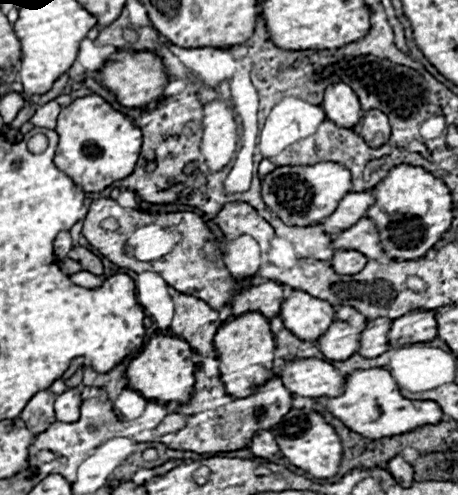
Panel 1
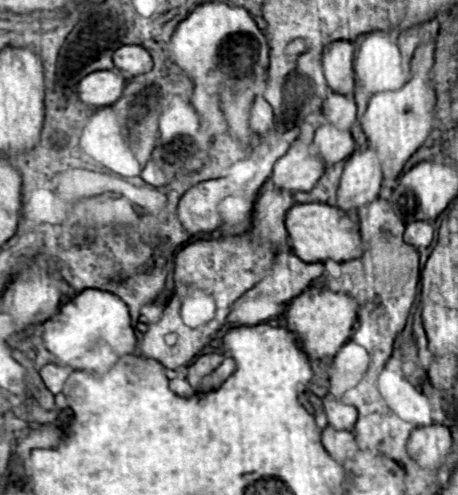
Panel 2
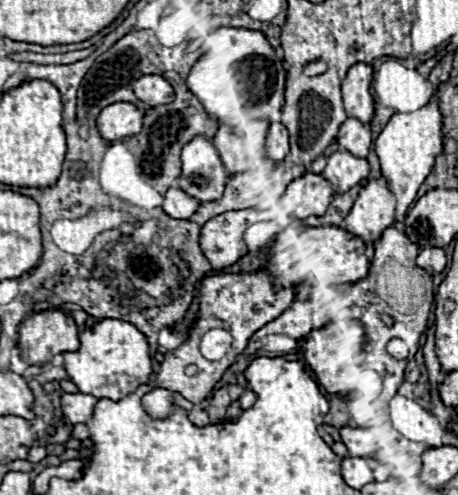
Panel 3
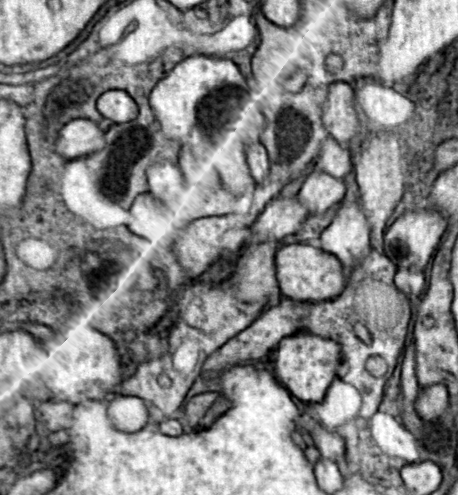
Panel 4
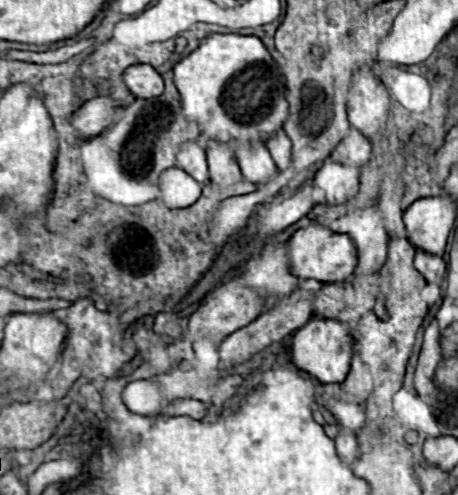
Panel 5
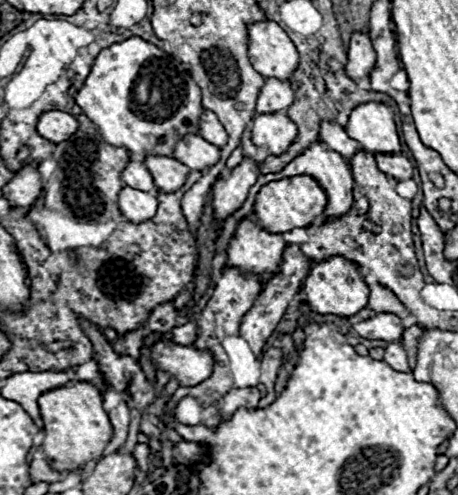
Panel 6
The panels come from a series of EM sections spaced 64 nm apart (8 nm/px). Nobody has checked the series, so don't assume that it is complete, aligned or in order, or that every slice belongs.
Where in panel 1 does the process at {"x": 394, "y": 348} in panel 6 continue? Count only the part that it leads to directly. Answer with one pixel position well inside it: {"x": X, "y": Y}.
{"x": 38, "y": 413}

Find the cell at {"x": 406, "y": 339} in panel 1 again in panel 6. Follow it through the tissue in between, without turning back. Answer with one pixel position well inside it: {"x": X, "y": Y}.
{"x": 272, "y": 52}

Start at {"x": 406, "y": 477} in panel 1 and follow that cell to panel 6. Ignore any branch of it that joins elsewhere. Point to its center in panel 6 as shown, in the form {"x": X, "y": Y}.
{"x": 362, "y": 57}

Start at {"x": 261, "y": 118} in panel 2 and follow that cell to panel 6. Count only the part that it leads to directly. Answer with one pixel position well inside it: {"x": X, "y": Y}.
{"x": 212, "y": 130}

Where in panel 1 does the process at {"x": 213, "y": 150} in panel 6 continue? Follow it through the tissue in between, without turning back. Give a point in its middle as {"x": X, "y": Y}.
{"x": 362, "y": 236}

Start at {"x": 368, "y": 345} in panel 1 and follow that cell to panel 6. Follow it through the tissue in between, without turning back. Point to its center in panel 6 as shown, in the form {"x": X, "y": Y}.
{"x": 275, "y": 96}

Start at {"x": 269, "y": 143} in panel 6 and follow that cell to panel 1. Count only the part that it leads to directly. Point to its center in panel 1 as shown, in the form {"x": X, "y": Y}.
{"x": 340, "y": 341}

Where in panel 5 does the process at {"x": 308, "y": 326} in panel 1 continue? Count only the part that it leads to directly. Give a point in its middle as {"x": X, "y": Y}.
{"x": 286, "y": 210}

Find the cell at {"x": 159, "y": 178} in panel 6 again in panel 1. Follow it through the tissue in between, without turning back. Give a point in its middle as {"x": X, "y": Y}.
{"x": 350, "y": 210}

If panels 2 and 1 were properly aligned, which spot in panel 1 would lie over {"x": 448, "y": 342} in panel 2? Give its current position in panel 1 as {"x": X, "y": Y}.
{"x": 163, "y": 494}

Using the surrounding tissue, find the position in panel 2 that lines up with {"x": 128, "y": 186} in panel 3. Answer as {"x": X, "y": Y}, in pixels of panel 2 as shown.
{"x": 107, "y": 155}

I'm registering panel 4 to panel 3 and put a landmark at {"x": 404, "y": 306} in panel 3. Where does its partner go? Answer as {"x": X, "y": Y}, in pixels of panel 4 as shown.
{"x": 382, "y": 324}

